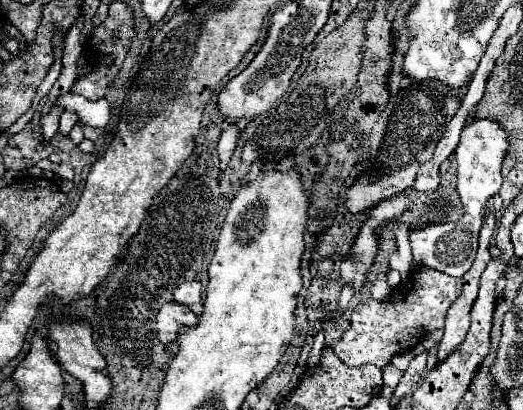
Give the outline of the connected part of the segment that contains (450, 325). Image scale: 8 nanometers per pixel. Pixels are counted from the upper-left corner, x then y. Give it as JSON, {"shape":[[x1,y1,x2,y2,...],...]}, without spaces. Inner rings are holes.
{"shape":[[488,213,486,223,480,231,480,247,478,247,478,255,472,263,472,267,466,271,466,275,462,277,464,285,462,285,462,293,460,297,454,301,454,305,448,309,448,317,446,317,446,325,444,325,444,337,438,343,438,359,442,361,444,357,448,357,466,337,468,327,470,327,470,309,474,305,474,299,478,295,478,281,480,275,484,273,488,261,492,259,488,247,490,247,490,239,494,233,496,221,494,221,494,213]]}

